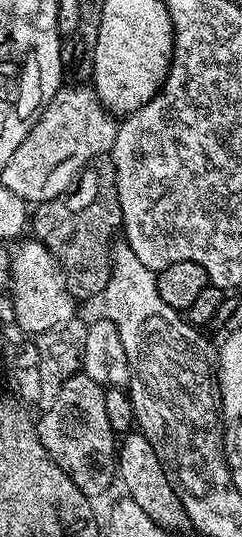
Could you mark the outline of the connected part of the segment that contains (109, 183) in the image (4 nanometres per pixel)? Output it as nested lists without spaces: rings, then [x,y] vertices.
[[[108,153],[95,156],[81,171],[68,192],[46,202],[36,203],[31,214],[31,234],[53,253],[65,274],[65,283],[74,300],[104,295],[113,271],[109,260],[110,242],[121,226],[121,205],[117,191],[117,173]]]

